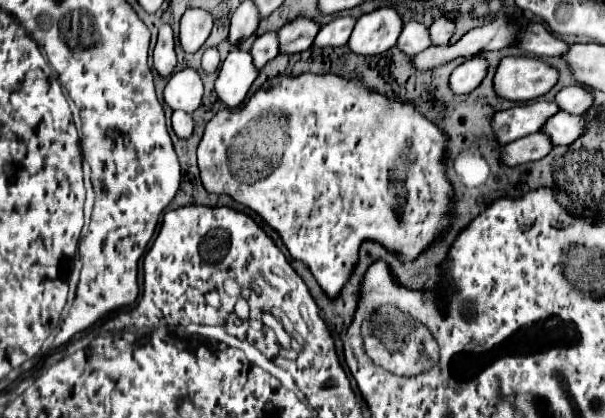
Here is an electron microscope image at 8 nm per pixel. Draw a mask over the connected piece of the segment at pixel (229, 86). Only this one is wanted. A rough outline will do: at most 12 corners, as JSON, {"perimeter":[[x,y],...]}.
{"perimeter":[[231,50],[215,82],[229,108],[245,100],[259,72],[249,52]]}

